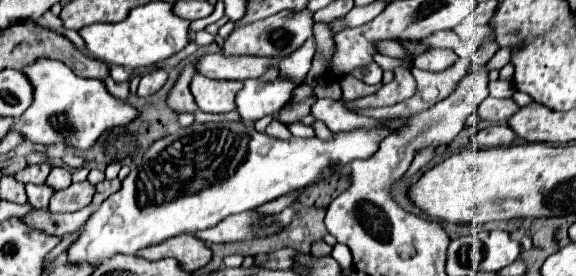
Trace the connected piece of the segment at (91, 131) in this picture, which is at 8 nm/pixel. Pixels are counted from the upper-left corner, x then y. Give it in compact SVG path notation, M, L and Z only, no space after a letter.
M37 60L31 68L23 70L35 88L35 100L31 108L17 120L17 132L35 144L71 144L81 150L89 150L103 132L115 126L127 126L139 118L139 110L131 104L117 100L109 94L105 82L95 78L81 78L63 62Z

